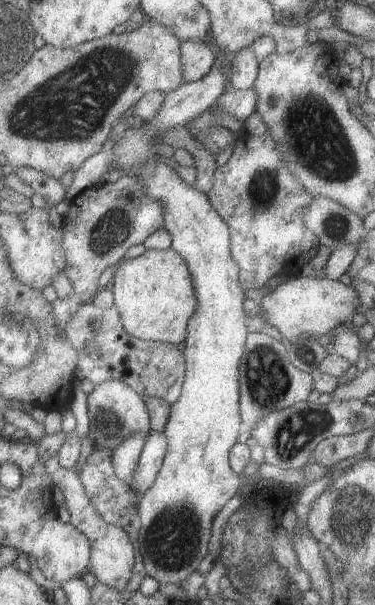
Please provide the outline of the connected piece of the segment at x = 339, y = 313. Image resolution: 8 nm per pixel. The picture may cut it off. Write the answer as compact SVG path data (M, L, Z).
M285 277L276 289L261 300L263 317L269 325L275 326L286 341L299 336L321 337L337 329L339 325L350 324L354 313L358 312L359 292L351 286L326 278Z

